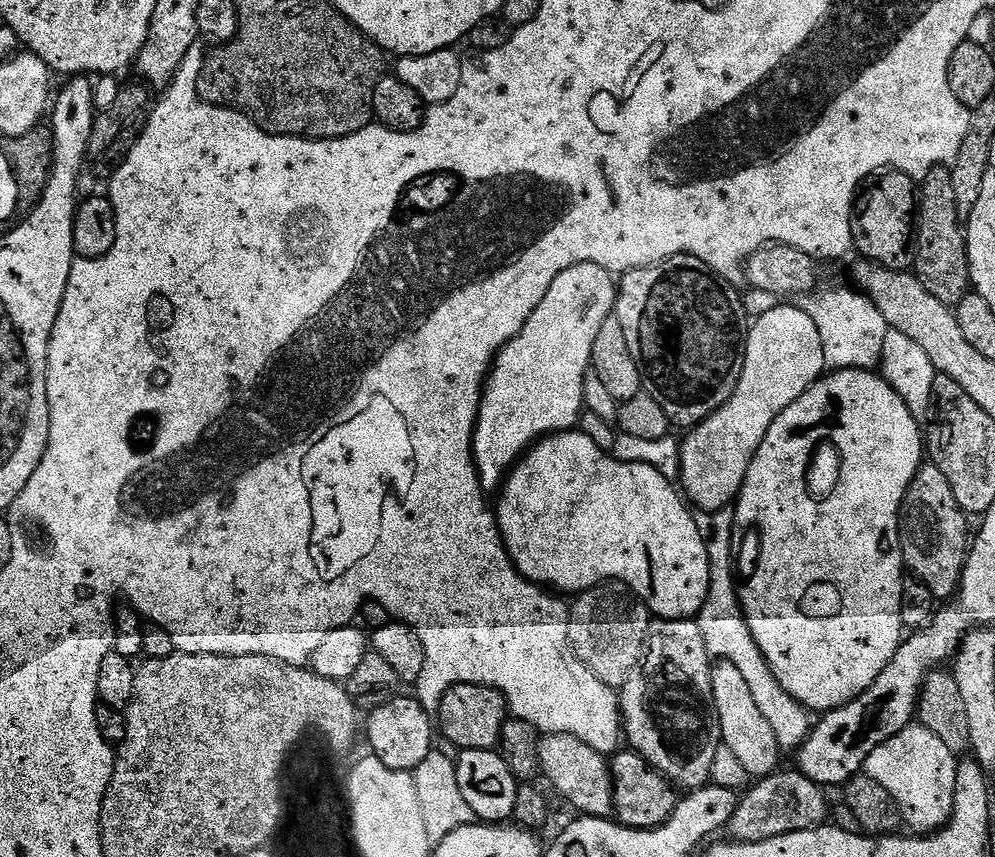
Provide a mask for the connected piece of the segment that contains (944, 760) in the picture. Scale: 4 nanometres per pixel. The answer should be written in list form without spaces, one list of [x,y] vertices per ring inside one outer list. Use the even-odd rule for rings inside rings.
[[[916,722],[902,729],[898,734],[894,734],[894,738],[882,742],[882,746],[878,746],[878,750],[874,750],[874,754],[870,754],[870,758],[866,758],[863,775],[874,778],[874,782],[878,782],[878,786],[882,786],[891,794],[892,801],[900,807],[901,821],[907,827],[909,824],[912,827],[909,829],[913,833],[932,834],[943,828],[951,817],[952,803],[956,793],[957,767],[957,753],[952,752],[950,746],[946,746],[946,742],[942,742],[942,738],[938,738],[938,734],[934,734],[923,724]]]

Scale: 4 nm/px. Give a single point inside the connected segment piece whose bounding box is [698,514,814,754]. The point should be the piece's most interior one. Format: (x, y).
(724, 628)

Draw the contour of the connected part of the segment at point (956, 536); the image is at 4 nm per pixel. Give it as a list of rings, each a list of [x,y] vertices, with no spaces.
[[[928,462],[920,467],[914,474],[914,478],[910,482],[910,486],[904,495],[904,501],[900,507],[900,553],[904,556],[904,562],[907,571],[911,573],[915,579],[921,580],[927,588],[932,591],[937,601],[948,602],[955,597],[960,587],[960,576],[964,573],[964,562],[968,559],[968,549],[970,547],[970,532],[968,536],[968,520],[969,517],[958,506],[958,502],[954,498],[954,490],[950,490],[950,482],[946,482],[946,474],[942,474],[942,470],[938,470],[936,465]]]

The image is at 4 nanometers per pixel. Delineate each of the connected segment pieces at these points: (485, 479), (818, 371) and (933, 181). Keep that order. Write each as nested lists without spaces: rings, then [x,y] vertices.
[[[575,264],[570,266],[566,270],[562,270],[562,274],[558,274],[558,278],[554,278],[554,282],[550,282],[550,290],[546,290],[546,298],[542,298],[542,302],[538,302],[534,314],[530,314],[530,318],[524,323],[519,334],[496,353],[496,358],[493,360],[492,367],[482,385],[480,409],[476,411],[476,427],[472,430],[472,463],[476,466],[476,477],[480,479],[480,487],[484,489],[485,493],[495,493],[503,485],[506,473],[536,441],[542,440],[546,436],[552,436],[556,432],[567,432],[579,425],[576,423],[580,420],[580,412],[583,413],[585,411],[584,378],[590,371],[594,338],[598,338],[598,330],[602,330],[602,322],[606,322],[606,318],[613,315],[617,295],[617,281],[614,279],[613,273],[609,272],[607,268],[597,264]]]
[[[803,307],[772,308],[764,312],[752,324],[752,329],[747,329],[746,339],[742,344],[742,367],[736,388],[727,402],[714,414],[707,416],[704,421],[687,433],[688,436],[679,445],[680,459],[678,461],[678,480],[682,485],[682,492],[693,505],[697,504],[704,512],[720,514],[724,508],[733,503],[740,494],[740,487],[744,484],[746,474],[750,470],[750,462],[762,446],[762,438],[766,438],[766,430],[805,392],[811,384],[815,384],[821,376],[825,375],[826,365],[822,354],[822,342],[814,322]]]
[[[941,166],[930,170],[927,176],[923,177],[918,188],[918,211],[916,213],[916,262],[914,275],[922,282],[922,286],[938,302],[955,306],[959,304],[962,297],[969,295],[972,275],[968,269],[968,246],[966,243],[966,232],[962,227],[962,217],[956,213],[954,202],[954,186],[952,185],[952,174],[947,167]]]

